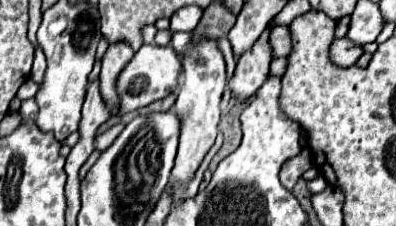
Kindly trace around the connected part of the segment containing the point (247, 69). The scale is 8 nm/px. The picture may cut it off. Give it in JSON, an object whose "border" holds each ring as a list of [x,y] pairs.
{"border":[[[264,30],[258,42],[238,58],[234,76],[228,82],[236,102],[246,102],[266,82],[270,60],[272,50],[268,46],[268,30]]]}

